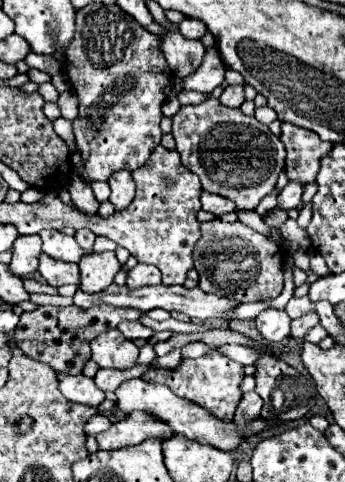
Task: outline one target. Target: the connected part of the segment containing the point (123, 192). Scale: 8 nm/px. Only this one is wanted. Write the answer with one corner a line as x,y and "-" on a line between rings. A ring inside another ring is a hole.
114,172
108,180
110,188
112,188
112,194
110,194
110,202
114,204
116,210
124,210
130,206
132,198
134,198
134,184
132,184
132,178
130,178
130,172

